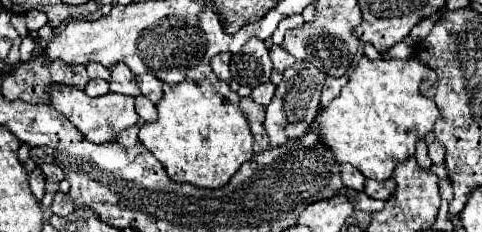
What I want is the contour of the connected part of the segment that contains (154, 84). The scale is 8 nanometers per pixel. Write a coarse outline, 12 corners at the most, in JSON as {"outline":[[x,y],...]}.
{"outline":[[143,73],[135,77],[141,95],[155,103],[163,97],[157,77]]}

